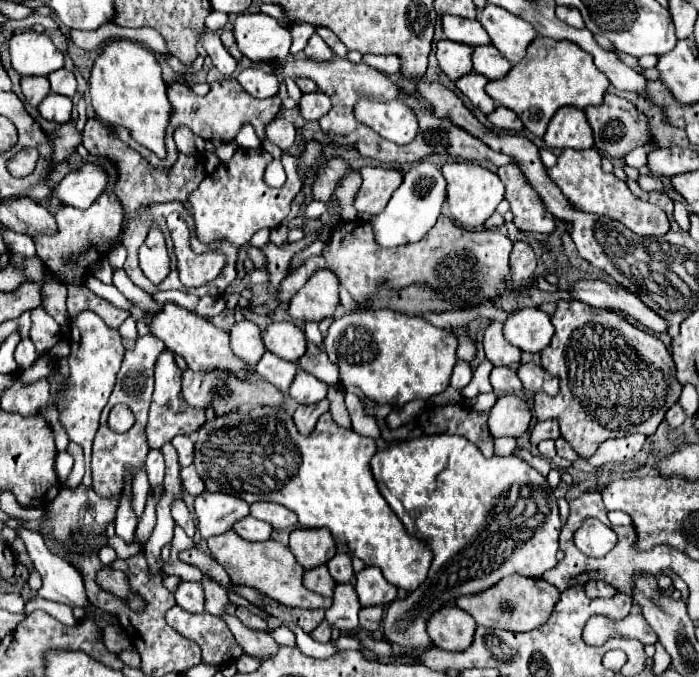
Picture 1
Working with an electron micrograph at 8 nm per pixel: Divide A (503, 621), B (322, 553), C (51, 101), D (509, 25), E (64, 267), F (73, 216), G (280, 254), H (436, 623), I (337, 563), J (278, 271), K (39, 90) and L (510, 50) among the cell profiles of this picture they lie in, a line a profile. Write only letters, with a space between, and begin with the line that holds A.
A
B
C
D L
E F
G J
H
I
K

